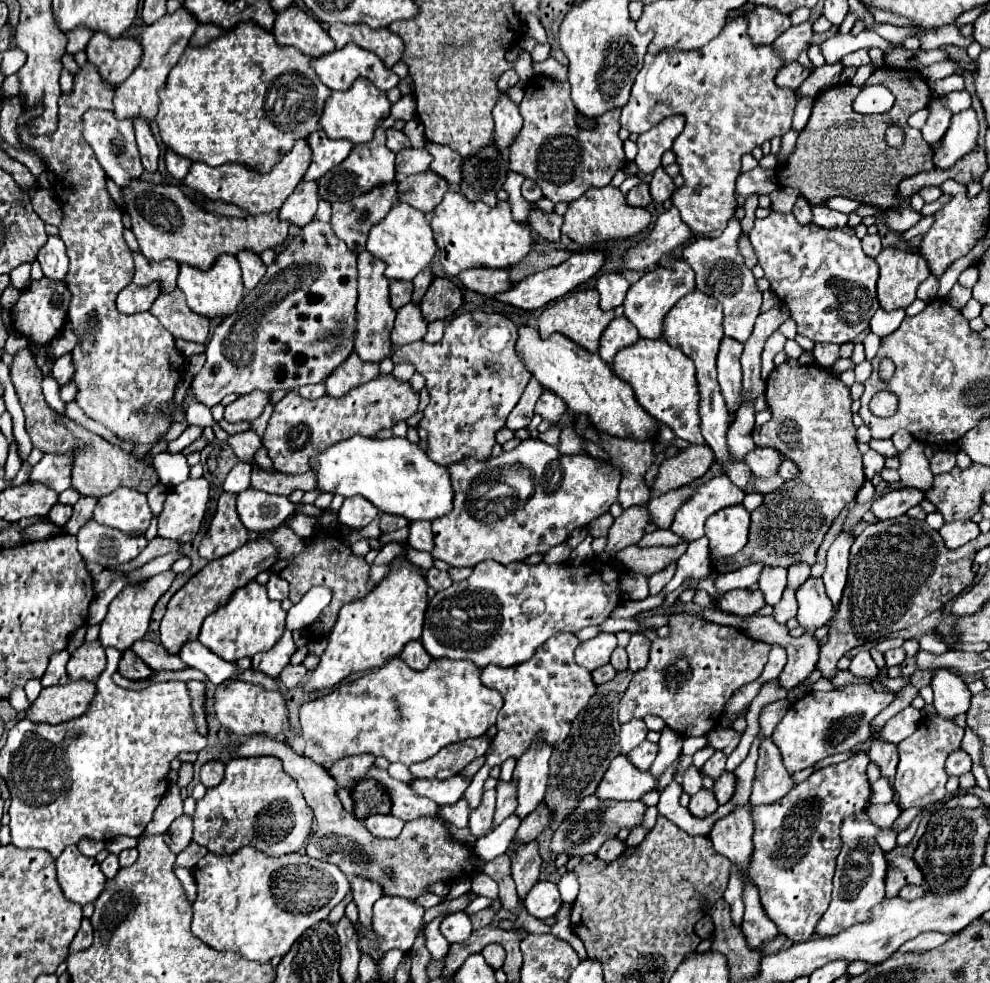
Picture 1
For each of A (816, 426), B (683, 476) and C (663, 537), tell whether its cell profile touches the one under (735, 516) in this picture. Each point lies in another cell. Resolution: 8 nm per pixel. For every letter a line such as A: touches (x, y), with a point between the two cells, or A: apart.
A: touches (743, 546)
B: apart
C: apart

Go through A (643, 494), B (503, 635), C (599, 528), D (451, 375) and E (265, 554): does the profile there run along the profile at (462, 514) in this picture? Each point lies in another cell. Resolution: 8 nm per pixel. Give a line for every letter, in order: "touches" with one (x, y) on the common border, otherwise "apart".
A: touches (620, 479)
B: touches (498, 562)
C: touches (598, 517)
D: touches (469, 456)
E: apart

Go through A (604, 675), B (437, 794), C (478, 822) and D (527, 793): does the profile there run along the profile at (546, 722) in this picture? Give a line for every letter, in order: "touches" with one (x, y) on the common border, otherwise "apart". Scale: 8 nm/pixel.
A: touches (593, 679)
B: touches (468, 786)
C: touches (479, 801)
D: touches (534, 742)

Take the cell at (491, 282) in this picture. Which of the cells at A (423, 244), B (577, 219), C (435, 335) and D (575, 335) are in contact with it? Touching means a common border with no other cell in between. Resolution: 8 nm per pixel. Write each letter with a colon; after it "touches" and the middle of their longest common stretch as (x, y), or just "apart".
A: apart
B: apart
C: apart
D: apart

